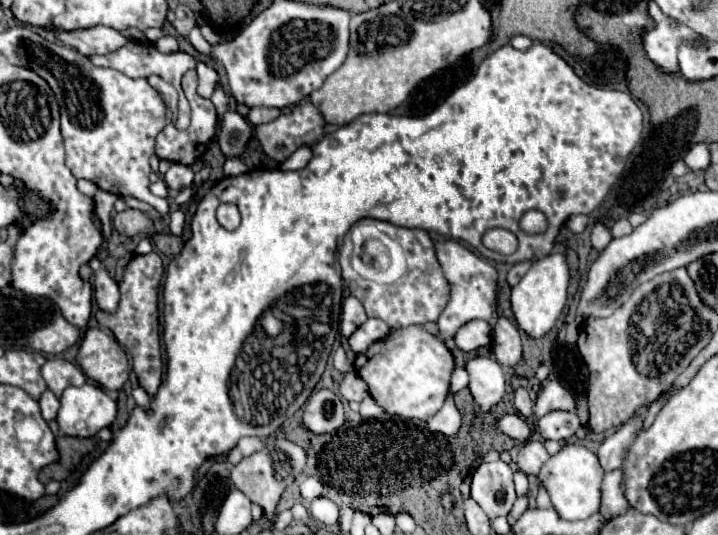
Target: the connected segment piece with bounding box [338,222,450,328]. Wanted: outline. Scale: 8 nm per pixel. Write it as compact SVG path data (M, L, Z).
M380 222L380 230L386 232L388 236L392 236L402 248L404 248L404 254L406 254L406 262L408 262L408 270L406 274L394 282L394 284L376 284L372 280L364 280L360 278L354 268L352 268L352 240L350 240L350 234L346 236L342 248L340 248L340 254L338 254L338 260L340 260L340 266L342 266L342 278L344 278L344 284L348 286L350 294L356 296L366 314L370 318L380 318L384 320L390 328L402 328L402 326L412 326L412 324L426 324L426 322L436 322L438 316L442 314L446 302L448 302L448 294L450 294L450 288L448 288L448 282L442 274L442 268L436 260L436 252L434 252L434 242L430 238L430 234L426 230L410 230L410 228L400 228L400 226L390 226L388 222Z

